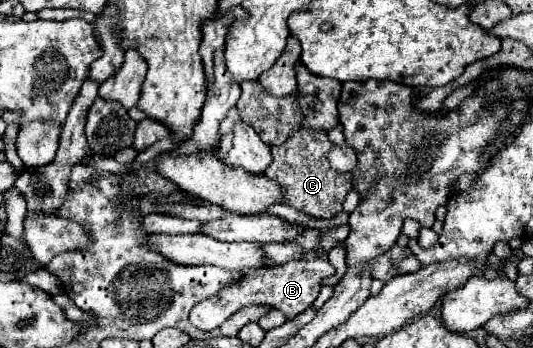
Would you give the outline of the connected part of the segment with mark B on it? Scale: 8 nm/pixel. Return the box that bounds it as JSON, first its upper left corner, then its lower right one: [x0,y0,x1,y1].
[189,229,335,331]

